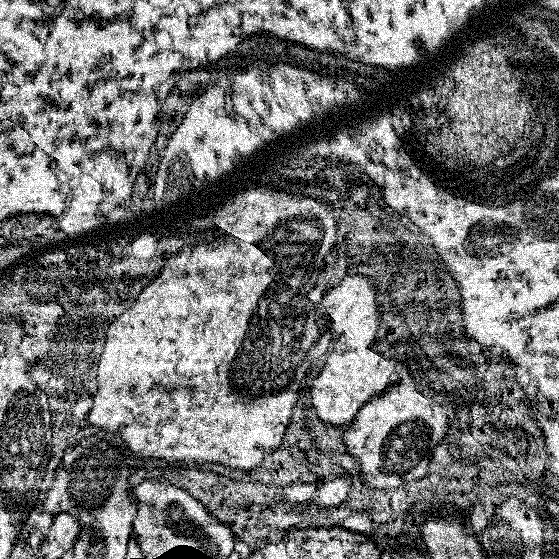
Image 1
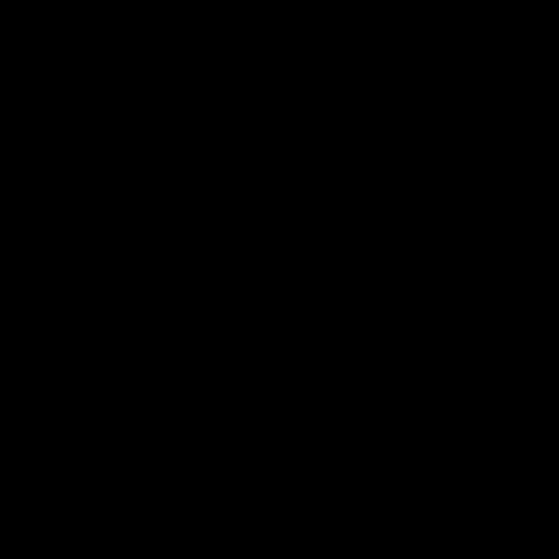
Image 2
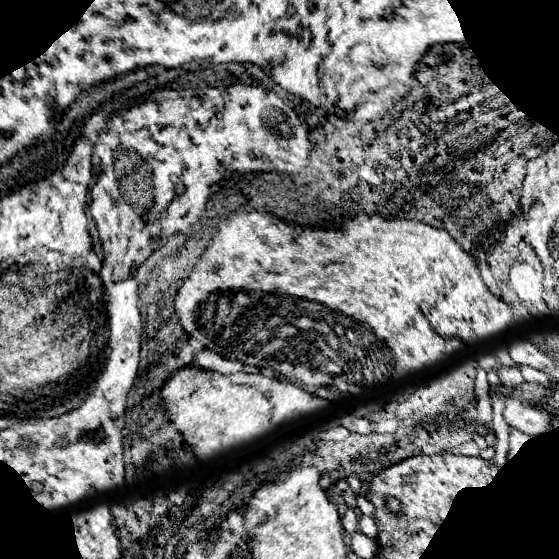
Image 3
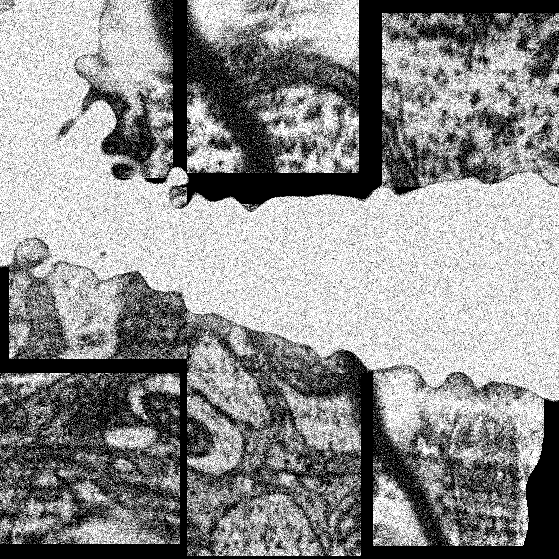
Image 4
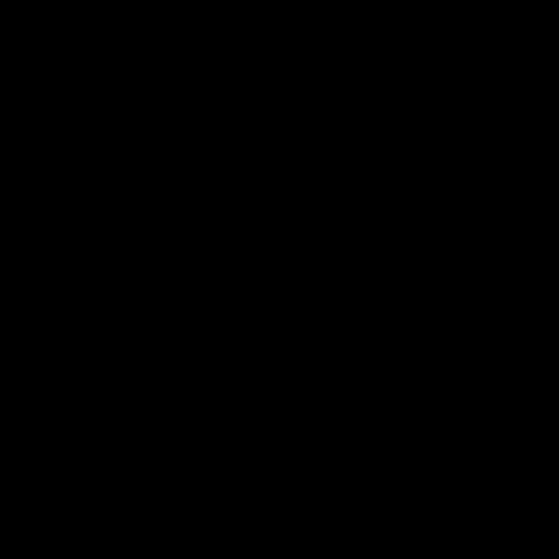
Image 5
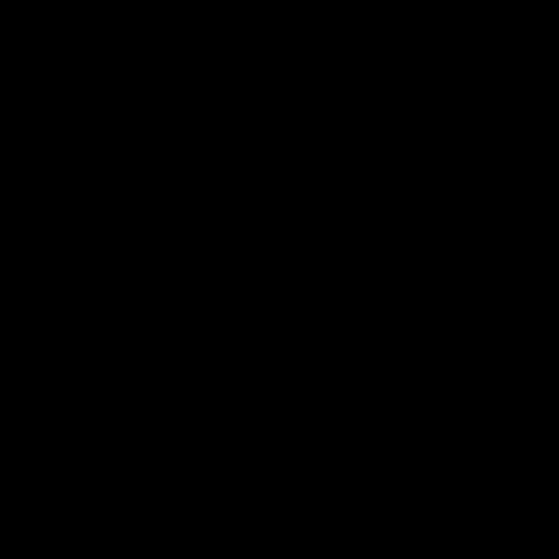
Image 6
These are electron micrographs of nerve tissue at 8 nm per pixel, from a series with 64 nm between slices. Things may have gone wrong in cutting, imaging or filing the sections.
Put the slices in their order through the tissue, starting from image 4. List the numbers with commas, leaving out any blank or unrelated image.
4, 1, 3

